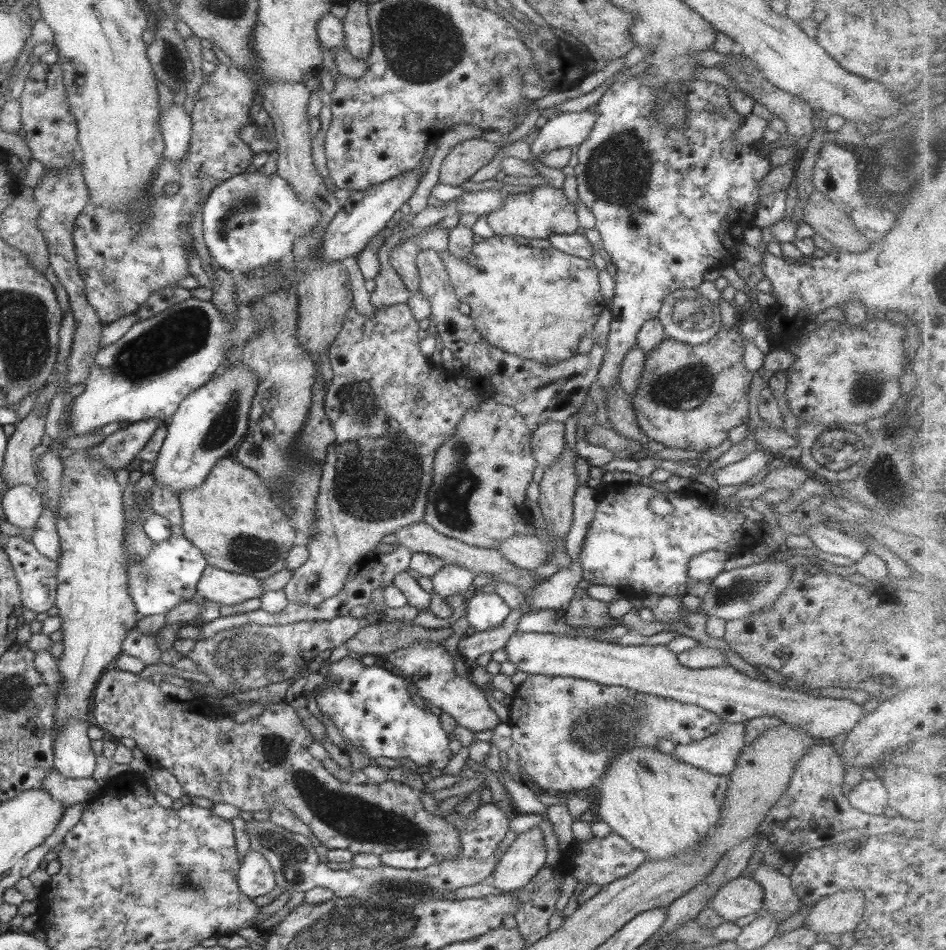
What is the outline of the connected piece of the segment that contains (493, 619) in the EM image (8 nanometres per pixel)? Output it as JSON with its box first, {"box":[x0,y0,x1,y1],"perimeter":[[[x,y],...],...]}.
{"box":[467,590,513,631],"perimeter":[[[477,590],[468,602],[467,621],[477,631],[500,626],[513,610],[496,593]]]}

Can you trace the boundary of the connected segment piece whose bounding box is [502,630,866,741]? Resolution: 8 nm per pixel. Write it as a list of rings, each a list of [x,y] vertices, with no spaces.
[[[535,632],[512,633],[502,648],[507,660],[528,675],[564,676],[592,680],[610,687],[629,688],[645,695],[660,696],[695,704],[717,714],[726,723],[746,722],[759,716],[779,718],[810,733],[818,741],[845,736],[866,714],[862,705],[846,698],[807,695],[795,688],[782,688],[765,679],[752,679],[730,666],[690,670],[682,666],[666,645],[621,645],[593,637],[567,637]]]

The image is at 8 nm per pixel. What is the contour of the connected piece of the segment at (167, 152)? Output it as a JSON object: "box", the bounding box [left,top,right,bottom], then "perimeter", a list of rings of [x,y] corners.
{"box":[159,103,192,162],"perimeter":[[[174,103],[165,111],[161,108],[159,124],[165,144],[163,158],[169,162],[185,160],[192,140],[191,116],[186,113],[183,106]]]}

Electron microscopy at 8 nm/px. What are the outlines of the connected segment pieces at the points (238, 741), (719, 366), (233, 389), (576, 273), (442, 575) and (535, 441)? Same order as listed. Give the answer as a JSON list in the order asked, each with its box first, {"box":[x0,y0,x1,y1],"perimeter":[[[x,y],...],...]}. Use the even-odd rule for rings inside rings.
[{"box":[92,668,460,860],"perimeter":[[[108,668],[108,670],[104,671],[99,676],[96,686],[94,687],[94,710],[92,710],[92,714],[94,714],[96,726],[101,728],[108,737],[115,740],[120,740],[121,738],[133,738],[137,743],[137,747],[142,750],[142,753],[146,755],[149,762],[162,766],[162,768],[166,768],[166,771],[169,771],[170,774],[176,777],[178,783],[182,786],[182,789],[192,797],[206,798],[213,803],[225,802],[232,804],[236,809],[240,811],[249,811],[250,814],[253,812],[270,810],[270,808],[276,806],[276,803],[284,803],[284,808],[288,808],[290,812],[294,812],[294,814],[300,818],[300,821],[310,827],[312,834],[314,834],[314,836],[321,842],[321,844],[326,846],[326,848],[346,848],[354,855],[377,854],[378,856],[384,854],[384,852],[405,851],[406,849],[428,849],[429,851],[432,851],[434,855],[438,856],[438,858],[442,855],[445,860],[451,860],[451,858],[455,857],[460,850],[460,833],[454,829],[454,825],[444,821],[444,817],[435,817],[432,813],[427,812],[424,809],[424,806],[421,805],[418,792],[414,791],[411,787],[395,781],[387,781],[377,784],[360,784],[356,781],[344,783],[332,776],[323,764],[320,761],[315,760],[312,757],[312,754],[308,752],[310,745],[315,742],[315,736],[303,725],[295,708],[286,703],[269,704],[265,706],[265,709],[260,716],[255,719],[252,718],[246,723],[238,724],[232,721],[232,713],[226,714],[223,717],[212,718],[210,716],[202,716],[202,714],[184,710],[184,704],[169,699],[168,696],[160,691],[160,686],[154,684],[151,677],[143,678],[139,674],[134,674],[133,672],[120,669],[110,670]]]},{"box":[632,318,754,452],"perimeter":[[[739,318],[739,321],[732,325],[731,328],[722,326],[721,331],[711,341],[702,345],[690,346],[676,340],[666,339],[658,347],[652,349],[652,351],[645,352],[645,369],[643,370],[636,394],[632,397],[633,408],[641,431],[660,447],[668,446],[668,448],[696,450],[697,452],[706,451],[720,446],[724,440],[729,438],[729,432],[732,429],[749,422],[750,399],[748,399],[748,394],[750,394],[750,384],[752,384],[752,378],[754,378],[754,372],[749,371],[744,364],[744,337],[738,332],[741,323],[742,320]]]},{"box":[148,362,256,495],"perimeter":[[[242,362],[233,368],[224,369],[220,376],[213,375],[213,378],[204,386],[190,392],[180,404],[177,412],[167,423],[167,435],[162,448],[158,453],[153,465],[148,466],[155,484],[171,488],[175,494],[179,495],[185,488],[196,488],[204,484],[206,477],[210,474],[212,467],[222,458],[228,457],[228,451],[232,450],[242,436],[247,433],[247,426],[252,408],[253,396],[256,392],[256,375]]]},{"box":[389,227,607,365],"perimeter":[[[442,227],[432,231],[422,230],[419,234],[408,237],[392,248],[389,254],[392,268],[411,293],[420,290],[421,279],[416,265],[416,256],[422,250],[435,250],[438,253],[448,272],[458,301],[472,309],[469,316],[480,335],[494,347],[521,359],[553,365],[575,356],[582,338],[590,336],[600,314],[607,309],[598,278],[599,270],[592,259],[586,260],[564,254],[554,247],[536,249],[529,245],[520,245],[514,241],[513,237],[500,235],[476,243],[473,249],[461,259],[449,251],[449,232]]]},{"box":[431,563,475,600],"perimeter":[[[446,563],[431,578],[433,591],[444,600],[447,596],[464,594],[472,586],[474,577],[475,574],[471,570],[457,564]]]},{"box":[531,423,566,466],"perimeter":[[[546,423],[533,431],[531,447],[538,465],[548,466],[566,448],[564,437],[565,425],[562,423]]]}]

